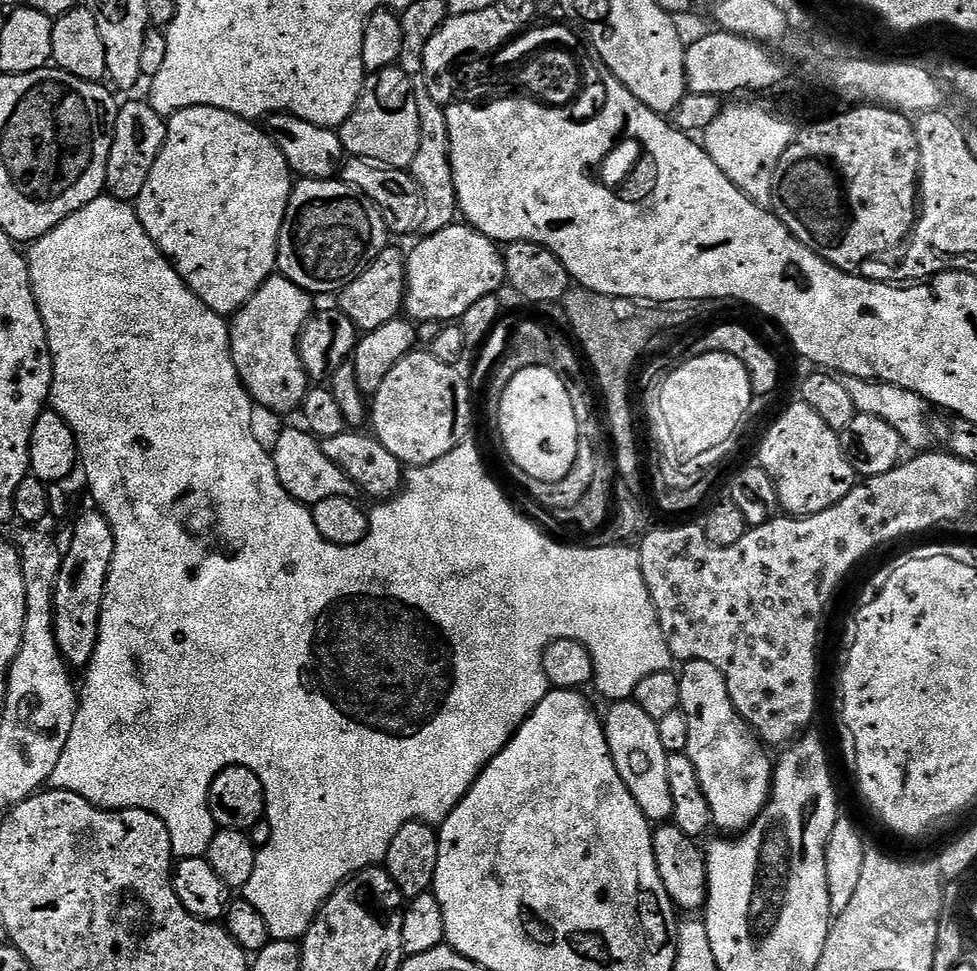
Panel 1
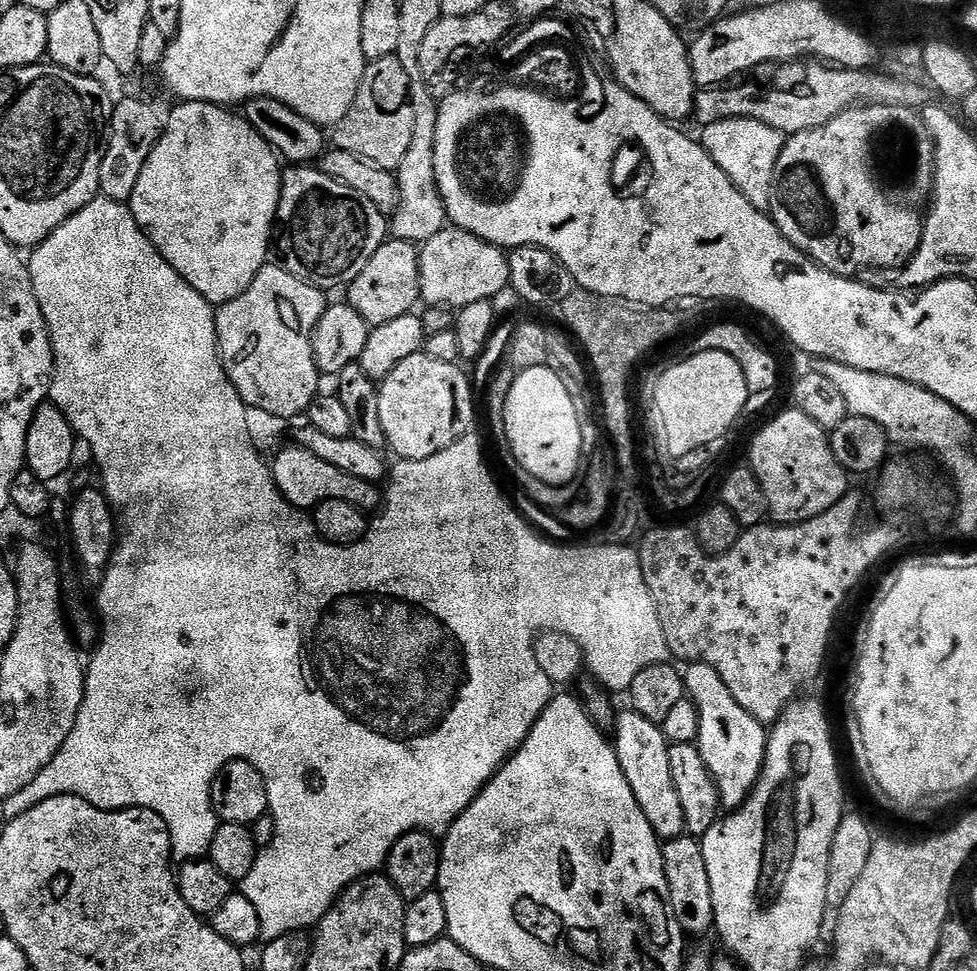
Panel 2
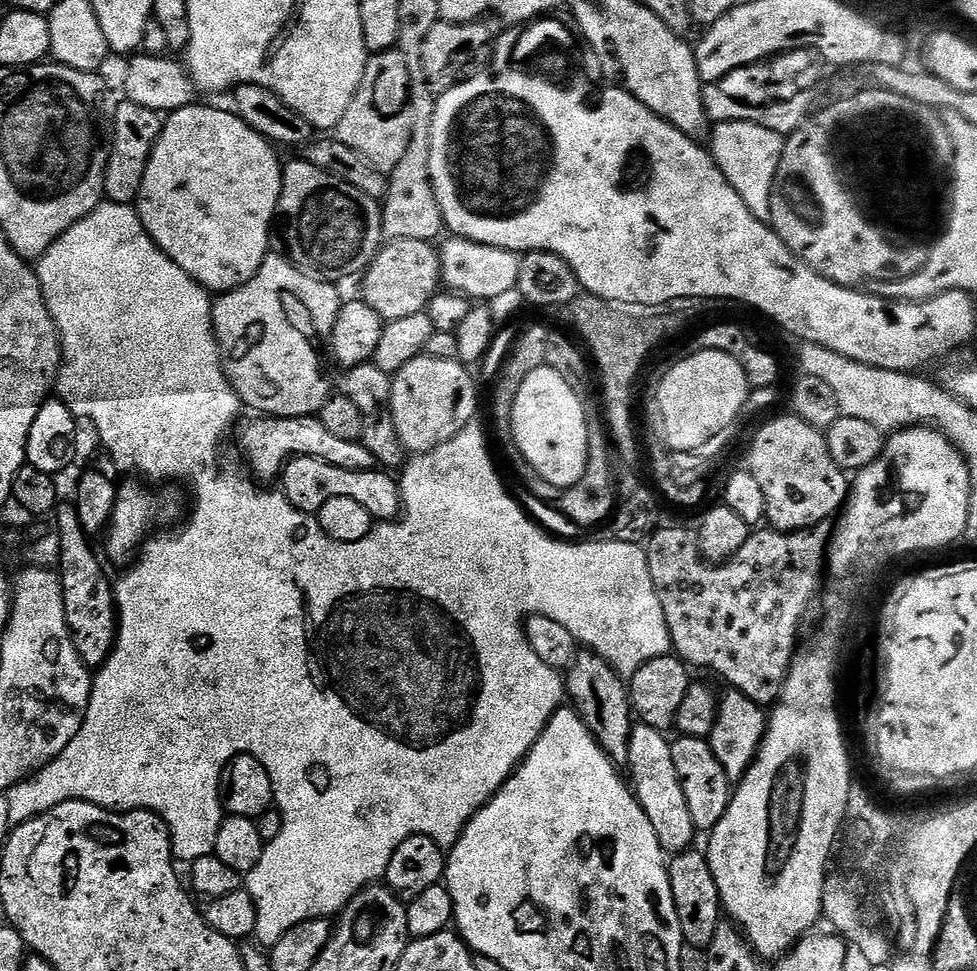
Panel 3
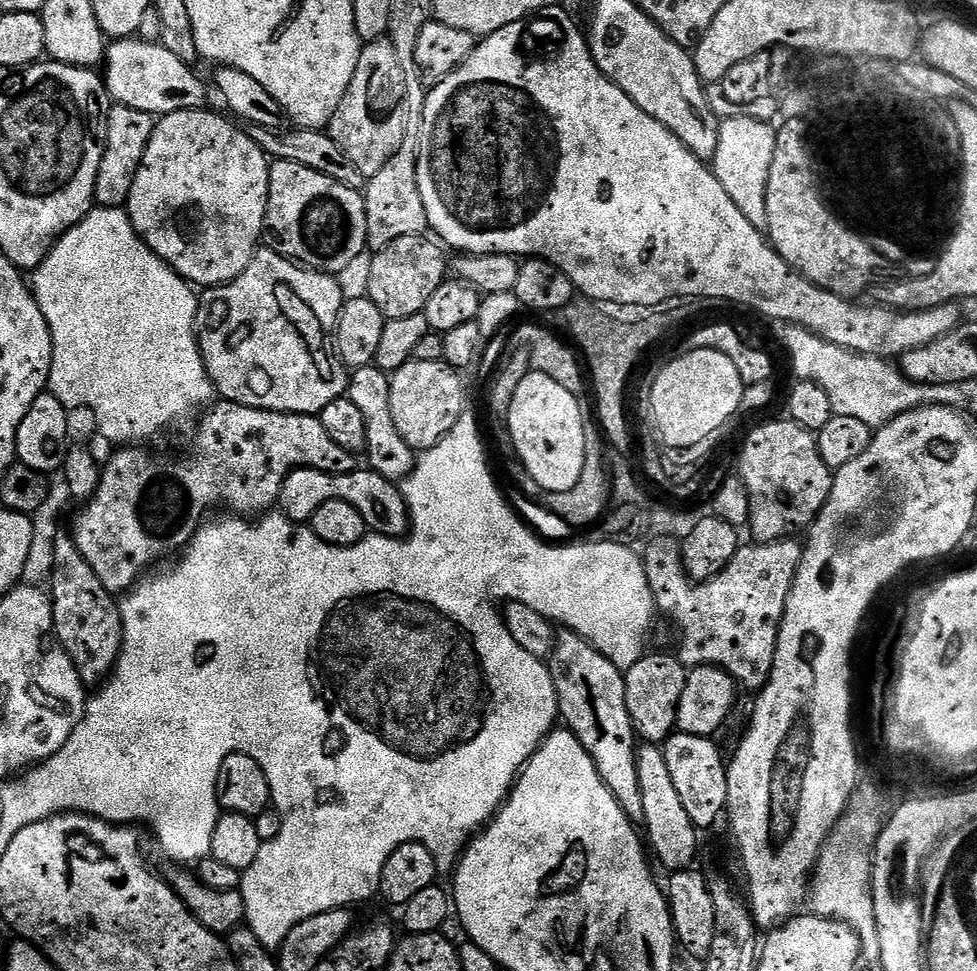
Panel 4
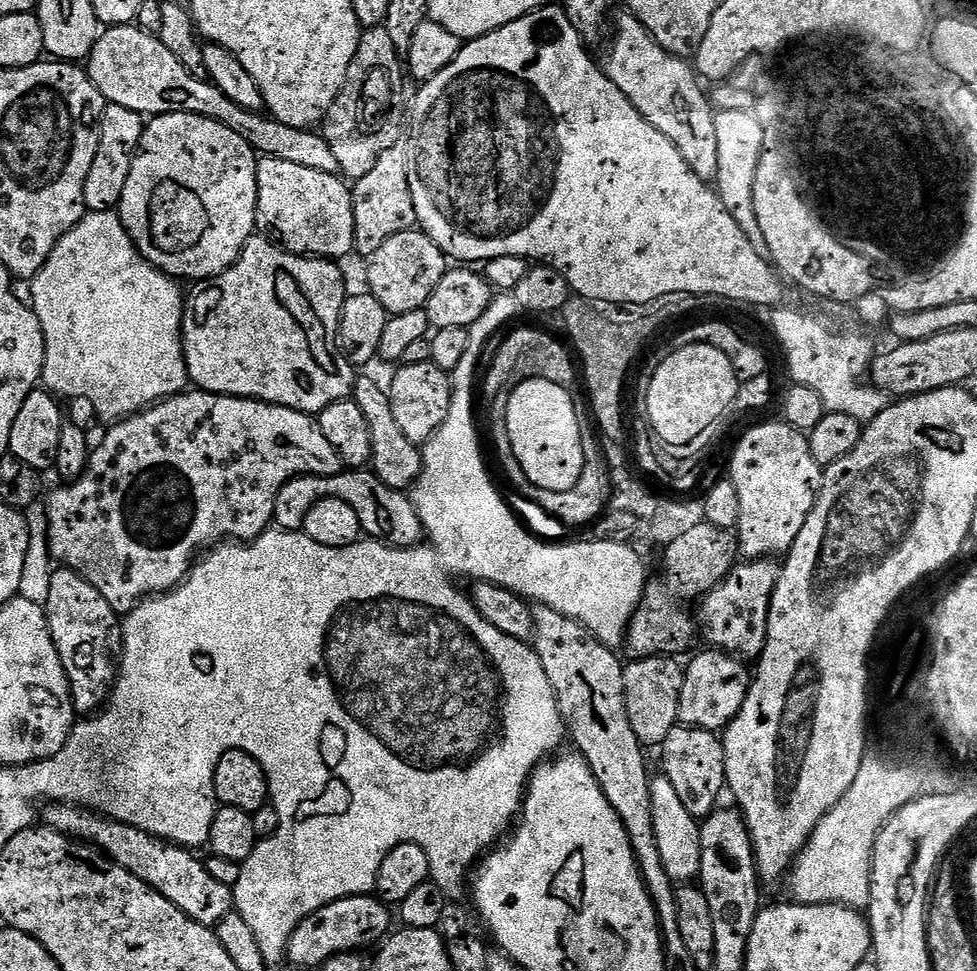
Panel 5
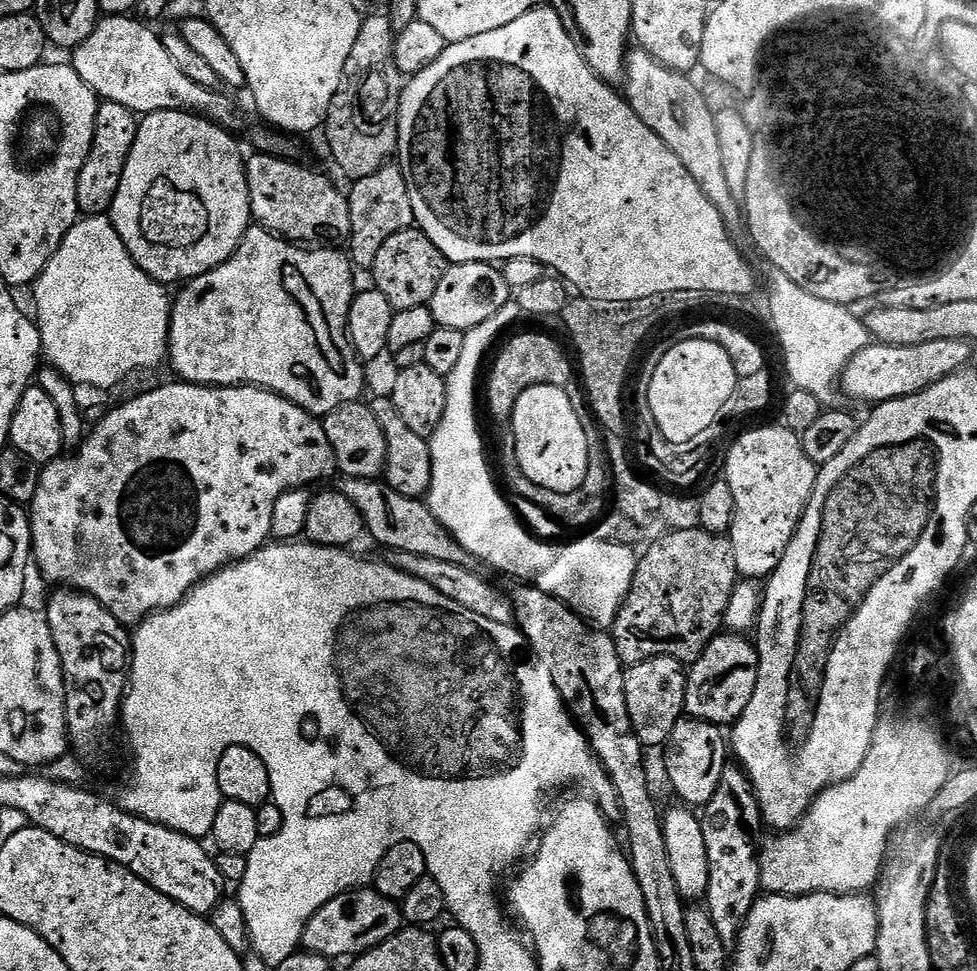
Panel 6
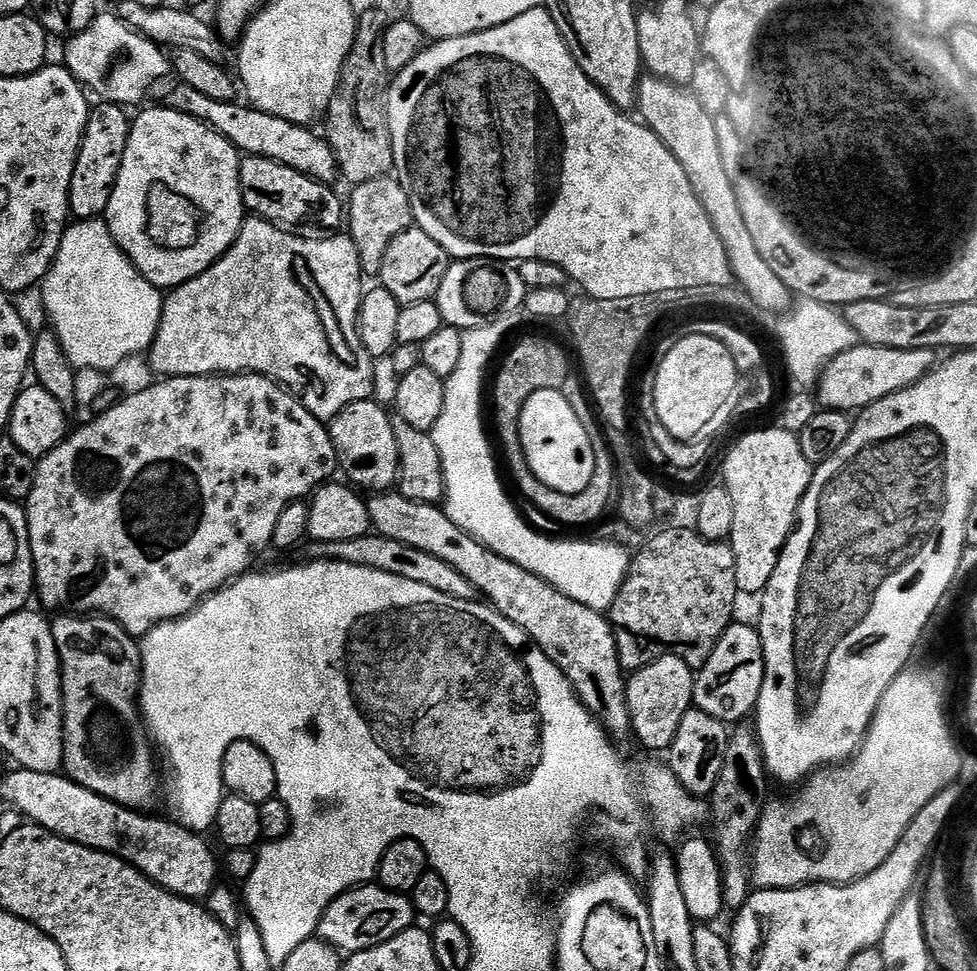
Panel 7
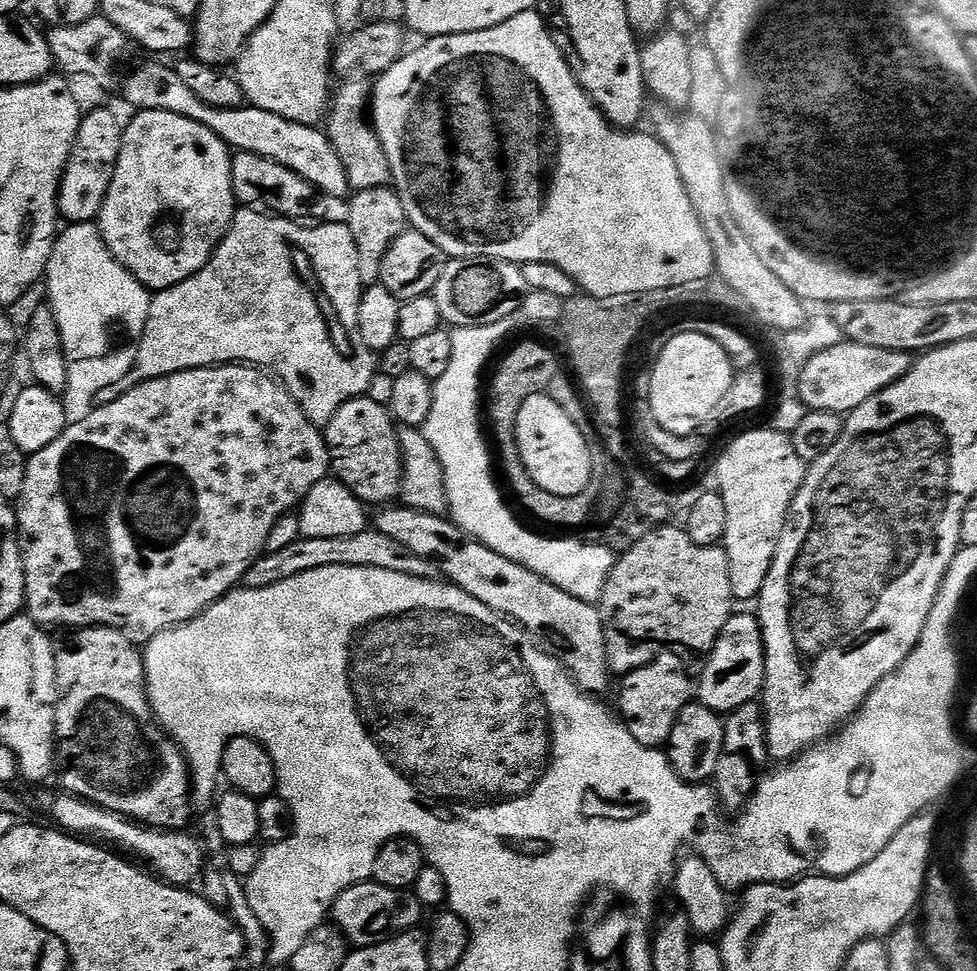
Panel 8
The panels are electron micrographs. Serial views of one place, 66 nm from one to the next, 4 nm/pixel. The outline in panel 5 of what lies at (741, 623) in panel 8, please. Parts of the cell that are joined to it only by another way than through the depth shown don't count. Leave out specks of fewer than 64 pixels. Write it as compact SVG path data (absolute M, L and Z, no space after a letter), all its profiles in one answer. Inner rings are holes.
M719 650L707 651L700 653L697 651L691 657L693 660L686 664L682 682L679 723L690 728L723 730L742 710L754 676L750 668L744 665L747 663L741 657Z

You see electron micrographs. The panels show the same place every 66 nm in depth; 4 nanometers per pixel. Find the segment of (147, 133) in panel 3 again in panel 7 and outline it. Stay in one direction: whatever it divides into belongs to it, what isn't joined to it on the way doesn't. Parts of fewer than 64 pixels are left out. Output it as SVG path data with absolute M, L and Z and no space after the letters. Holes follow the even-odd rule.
M100 102L89 111L88 125L84 131L84 141L78 154L78 162L74 166L74 178L70 182L71 215L76 220L95 220L103 217L110 206L110 194L116 185L118 170L122 166L122 158L126 154L126 142L130 138L132 120L119 104Z

